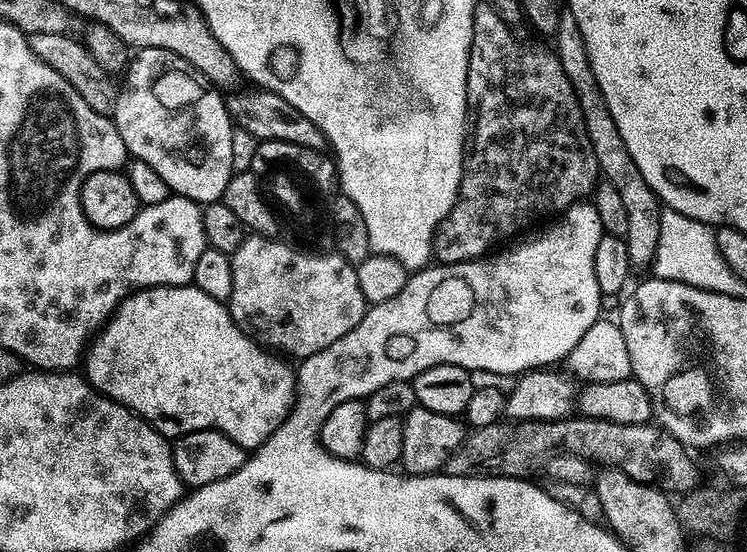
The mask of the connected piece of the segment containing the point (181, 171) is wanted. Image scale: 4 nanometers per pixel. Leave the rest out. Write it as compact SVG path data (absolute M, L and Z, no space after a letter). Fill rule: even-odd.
M142 48L135 53L134 59L126 69L123 77L122 87L119 89L116 98L116 110L114 113L114 123L118 134L122 134L122 142L128 147L129 157L146 162L146 166L151 166L166 182L169 193L177 196L184 196L188 200L195 200L201 206L217 203L223 197L226 186L230 178L234 175L232 167L232 133L234 125L231 116L228 115L228 105L223 95L219 96L215 87L209 86L199 75L193 74L186 62L186 58L178 58L178 54L170 54L170 50L158 50L157 48Z

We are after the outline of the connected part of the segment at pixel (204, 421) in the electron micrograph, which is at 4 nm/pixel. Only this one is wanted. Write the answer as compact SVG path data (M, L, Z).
M163 284L157 288L141 288L120 301L115 312L108 317L87 345L86 355L82 360L82 372L96 391L118 401L119 404L124 404L131 412L137 412L146 423L152 428L157 428L166 437L179 438L188 432L214 428L217 432L226 433L234 442L238 442L238 446L246 450L255 450L266 442L266 438L270 438L270 434L274 434L274 430L278 430L278 426L282 426L296 402L296 374L283 362L285 363L279 355L273 354L269 349L257 344L251 336L246 335L232 321L232 315L221 301L210 298L210 294L202 294L202 290L192 284Z

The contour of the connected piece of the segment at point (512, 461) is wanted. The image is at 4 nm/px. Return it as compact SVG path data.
M583 414L573 415L563 420L525 420L521 422L501 422L482 426L469 431L464 441L446 458L442 472L445 476L514 476L517 478L535 477L535 472L545 467L550 458L559 452L566 451L578 458L589 462L616 460L631 472L630 478L643 484L651 484L660 489L665 489L673 494L683 494L697 487L700 472L692 462L689 449L678 438L655 423L646 424L615 424L609 420L595 420Z

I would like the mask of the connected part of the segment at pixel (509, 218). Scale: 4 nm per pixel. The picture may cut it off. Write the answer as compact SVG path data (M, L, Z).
M486 2L477 3L474 10L474 26L472 27L472 45L468 51L468 110L470 113L470 147L464 158L464 177L460 179L460 195L452 212L440 224L434 238L434 254L442 264L460 264L463 260L475 260L491 253L499 240L511 241L519 237L523 228L531 226L535 220L543 216L547 218L563 214L572 204L579 204L595 193L601 179L600 163L594 158L594 146L590 146L590 134L586 134L586 122L582 110L578 106L578 98L574 94L574 86L570 86L570 78L562 70L558 58L551 52L535 52L532 48L524 48L520 52L520 44L515 40L513 29L498 18L498 14Z

